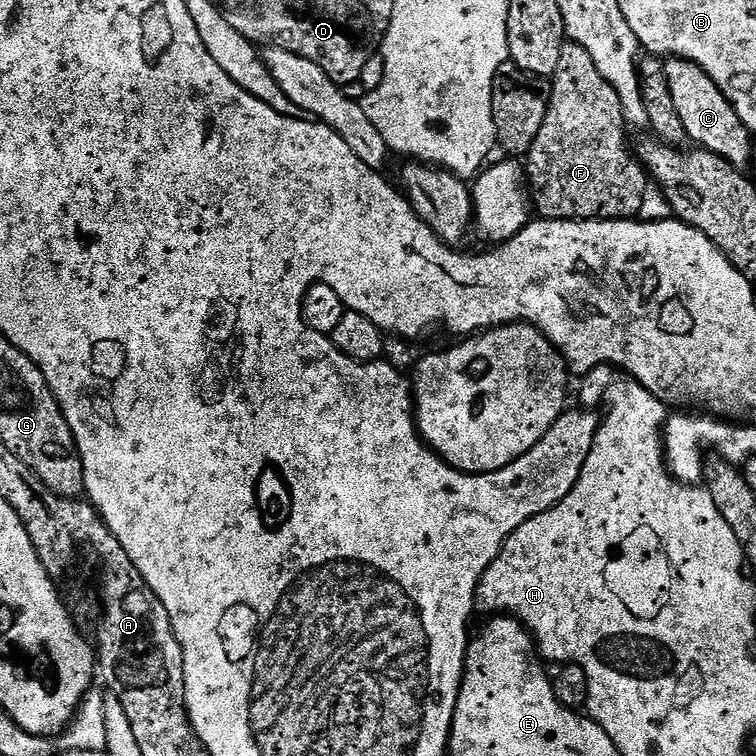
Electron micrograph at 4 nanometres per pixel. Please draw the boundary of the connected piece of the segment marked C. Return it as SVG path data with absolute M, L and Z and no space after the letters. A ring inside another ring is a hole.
M672 58L664 65L666 78L670 78L670 94L674 94L674 106L682 117L682 126L686 126L686 134L693 145L707 149L730 162L735 168L747 169L752 160L753 133L738 118L734 106L718 90L718 86L710 78L710 74L689 60Z

